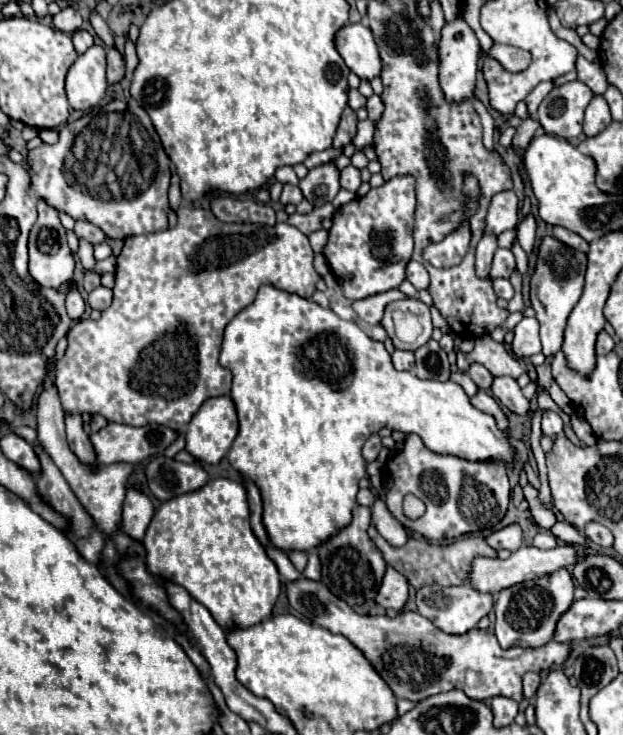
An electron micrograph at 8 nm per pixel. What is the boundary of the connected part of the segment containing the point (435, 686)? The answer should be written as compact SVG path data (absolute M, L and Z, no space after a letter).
M305 577L287 583L287 601L311 623L347 637L367 655L397 699L411 699L415 703L451 689L461 689L469 699L477 701L503 695L519 703L523 699L521 679L527 671L549 671L563 665L571 653L571 643L557 641L543 647L501 649L495 633L489 629L469 629L465 635L447 635L415 611L401 611L395 619L387 615L357 615L345 601L335 599L323 583Z

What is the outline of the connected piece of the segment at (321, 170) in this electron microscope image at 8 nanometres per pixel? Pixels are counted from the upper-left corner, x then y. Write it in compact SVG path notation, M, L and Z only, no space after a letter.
M333 161L313 167L313 169L309 169L307 177L299 181L299 189L313 207L321 207L327 201L333 201L333 197L341 189L339 187L339 169L335 167Z

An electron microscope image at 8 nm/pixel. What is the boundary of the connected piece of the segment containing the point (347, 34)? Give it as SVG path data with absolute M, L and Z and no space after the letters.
M363 23L345 25L335 33L335 49L345 59L347 67L361 79L373 79L381 71L381 59L371 35L371 29Z

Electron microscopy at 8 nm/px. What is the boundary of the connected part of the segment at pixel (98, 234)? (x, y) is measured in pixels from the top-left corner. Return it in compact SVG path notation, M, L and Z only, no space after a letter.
M85 219L75 221L75 235L87 239L87 241L93 243L93 245L95 245L95 243L101 243L101 241L105 239L105 233L103 233L97 225L93 225L93 223L85 221Z

